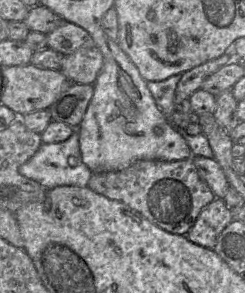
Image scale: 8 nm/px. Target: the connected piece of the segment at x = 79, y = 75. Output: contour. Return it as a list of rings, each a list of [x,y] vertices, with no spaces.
[[[97,47],[80,48],[64,55],[60,72],[76,84],[93,85],[103,66],[103,55]]]

